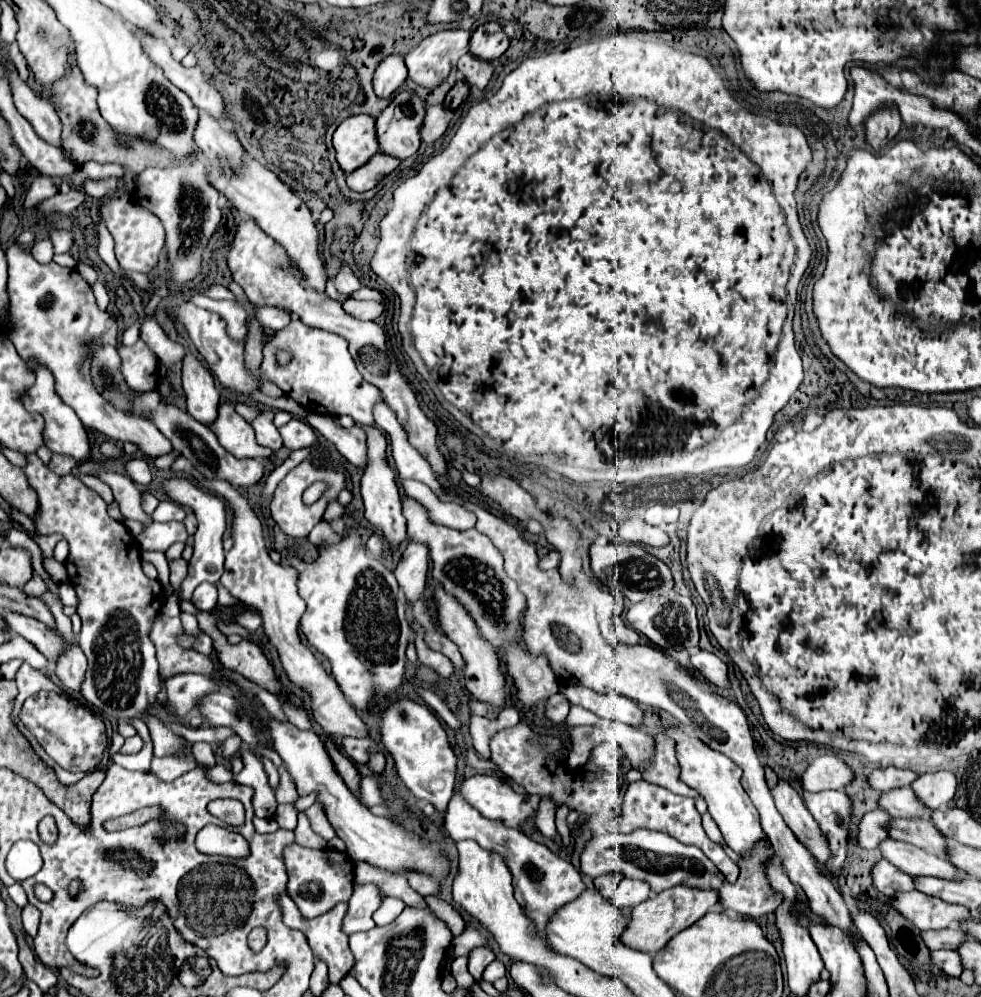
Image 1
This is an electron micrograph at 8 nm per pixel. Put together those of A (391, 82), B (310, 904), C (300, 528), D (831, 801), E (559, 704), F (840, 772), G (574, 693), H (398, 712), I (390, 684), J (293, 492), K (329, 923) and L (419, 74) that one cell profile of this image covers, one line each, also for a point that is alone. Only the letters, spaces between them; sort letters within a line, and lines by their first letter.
A
B
C J
D
E
F
G
H
I
K
L

